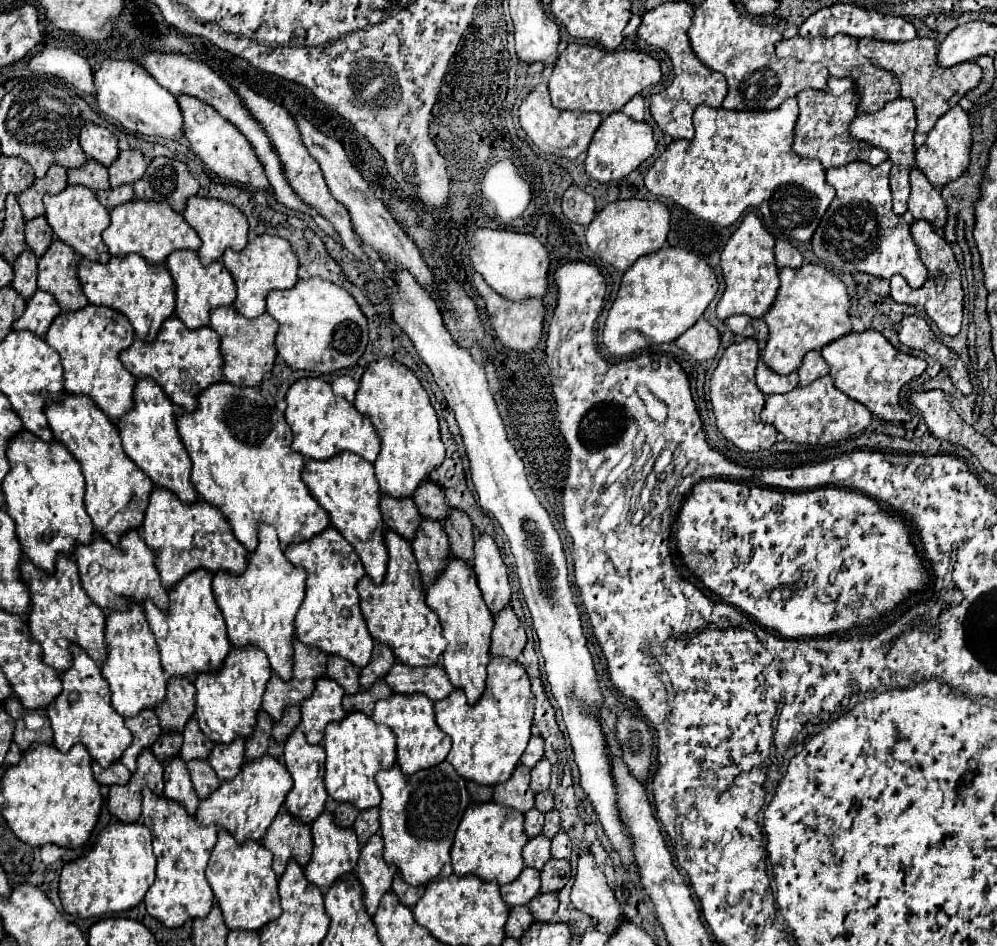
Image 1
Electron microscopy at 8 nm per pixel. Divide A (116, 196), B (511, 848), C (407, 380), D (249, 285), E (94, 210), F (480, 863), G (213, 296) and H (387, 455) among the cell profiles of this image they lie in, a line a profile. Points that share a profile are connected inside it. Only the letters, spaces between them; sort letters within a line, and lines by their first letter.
A
B F
C H
D
E
G

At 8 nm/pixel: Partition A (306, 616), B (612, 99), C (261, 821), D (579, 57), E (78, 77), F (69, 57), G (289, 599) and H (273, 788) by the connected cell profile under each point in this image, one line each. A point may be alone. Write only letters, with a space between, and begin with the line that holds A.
A
B D
C H
E F
G

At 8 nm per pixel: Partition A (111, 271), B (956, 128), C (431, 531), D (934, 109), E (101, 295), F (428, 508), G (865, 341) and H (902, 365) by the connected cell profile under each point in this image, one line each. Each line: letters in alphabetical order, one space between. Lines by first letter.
A E
B
C
D
F
G H

